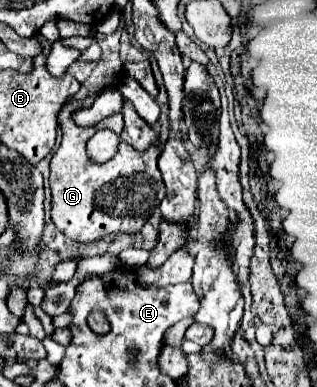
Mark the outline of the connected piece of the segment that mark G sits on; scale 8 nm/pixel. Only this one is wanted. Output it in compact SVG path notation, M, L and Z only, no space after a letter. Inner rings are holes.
M94 97L84 101L68 101L58 115L62 127L62 143L50 161L50 189L52 189L52 209L50 217L54 225L70 239L80 243L92 243L112 233L136 233L148 221L164 197L164 181L158 171L158 158L162 145L155 140L151 151L136 151L132 145L124 143L124 151L118 151L106 163L94 163L86 155L86 141L96 133L96 129L122 131L122 115L106 117L94 127L80 127L72 119L72 111L90 107Z

